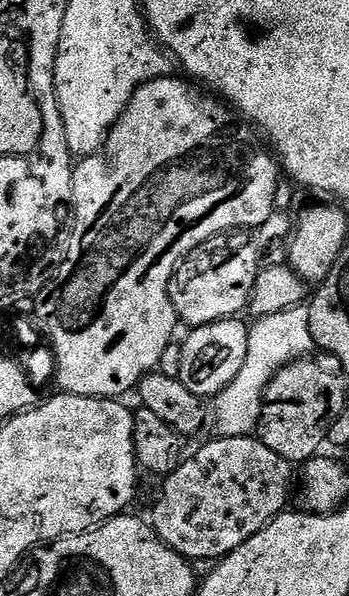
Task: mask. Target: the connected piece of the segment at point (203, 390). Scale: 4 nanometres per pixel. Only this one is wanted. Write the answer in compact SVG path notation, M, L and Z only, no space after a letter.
M238 317L222 318L220 322L210 322L204 326L194 327L187 339L181 342L183 351L181 352L181 372L178 380L189 388L198 398L204 400L214 399L216 394L220 394L227 385L241 372L241 364L245 364L245 352L249 352L249 329L248 323L239 322Z

